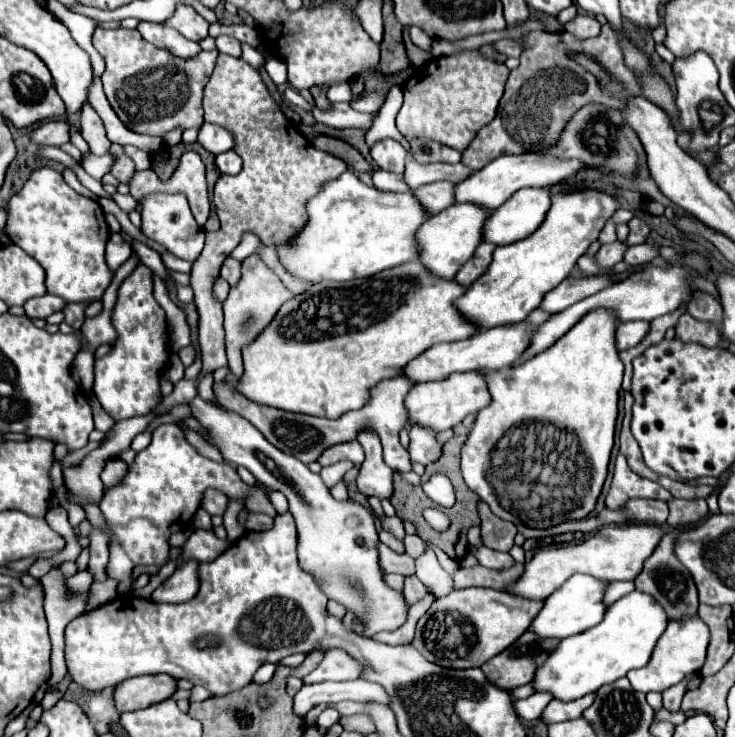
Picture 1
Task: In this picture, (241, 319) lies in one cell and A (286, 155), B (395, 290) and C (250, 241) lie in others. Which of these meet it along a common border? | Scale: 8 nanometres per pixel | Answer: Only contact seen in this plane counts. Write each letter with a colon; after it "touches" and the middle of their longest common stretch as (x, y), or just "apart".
A: touches (224, 334)
B: touches (258, 335)
C: touches (247, 257)

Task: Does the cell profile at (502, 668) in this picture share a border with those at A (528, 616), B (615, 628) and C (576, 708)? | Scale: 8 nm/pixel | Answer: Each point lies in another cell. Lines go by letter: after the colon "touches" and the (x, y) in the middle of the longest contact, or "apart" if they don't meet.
A: touches (503, 649)
B: touches (545, 661)
C: apart

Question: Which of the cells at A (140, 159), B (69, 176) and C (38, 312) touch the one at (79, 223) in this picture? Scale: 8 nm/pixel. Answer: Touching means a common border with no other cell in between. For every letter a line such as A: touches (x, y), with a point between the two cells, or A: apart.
A: apart
B: touches (75, 190)
C: touches (57, 296)

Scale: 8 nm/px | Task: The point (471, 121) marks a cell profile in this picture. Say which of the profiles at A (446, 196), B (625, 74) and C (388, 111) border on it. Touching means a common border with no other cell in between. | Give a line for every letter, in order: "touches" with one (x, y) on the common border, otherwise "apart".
A: apart
B: touches (495, 112)
C: touches (397, 113)

